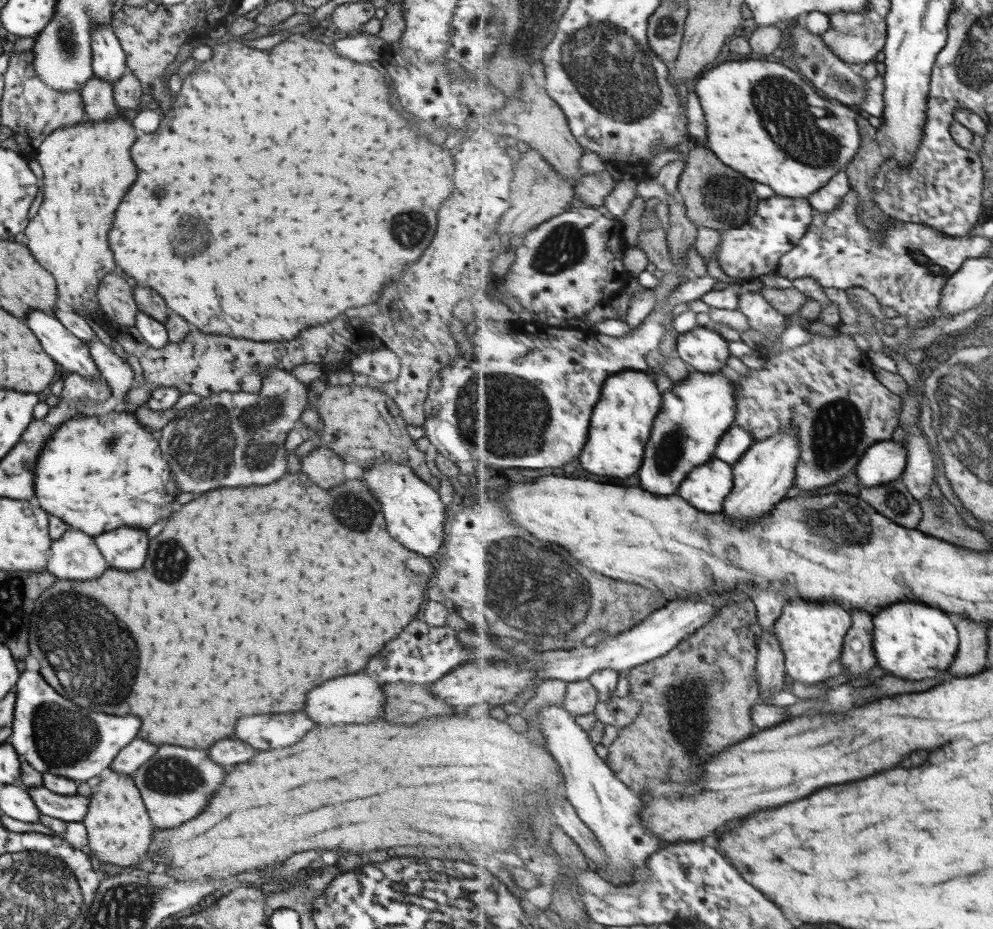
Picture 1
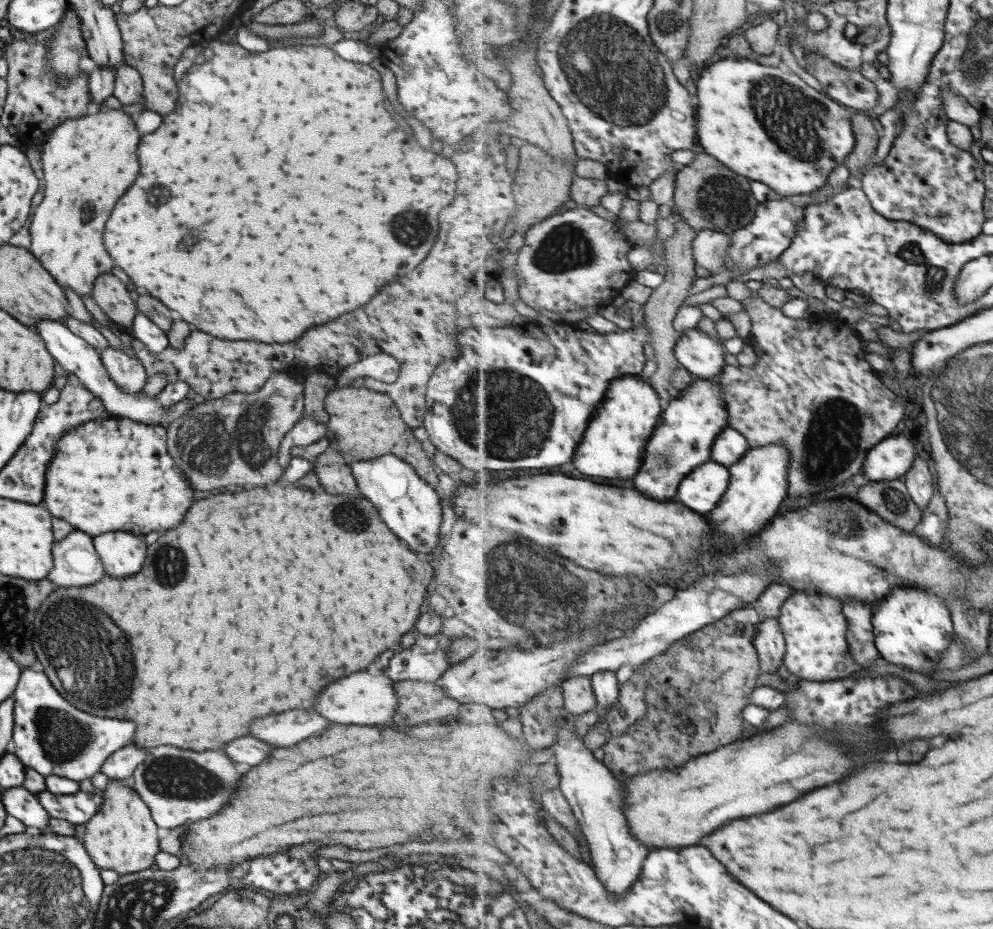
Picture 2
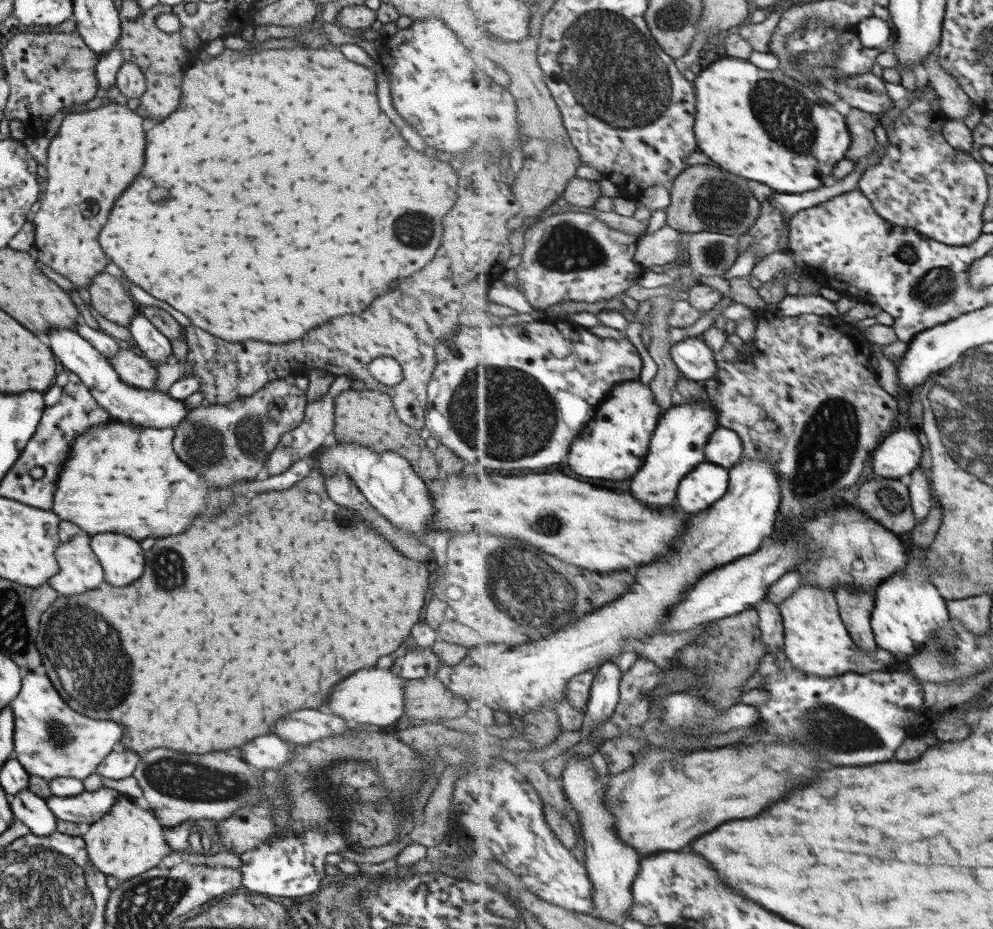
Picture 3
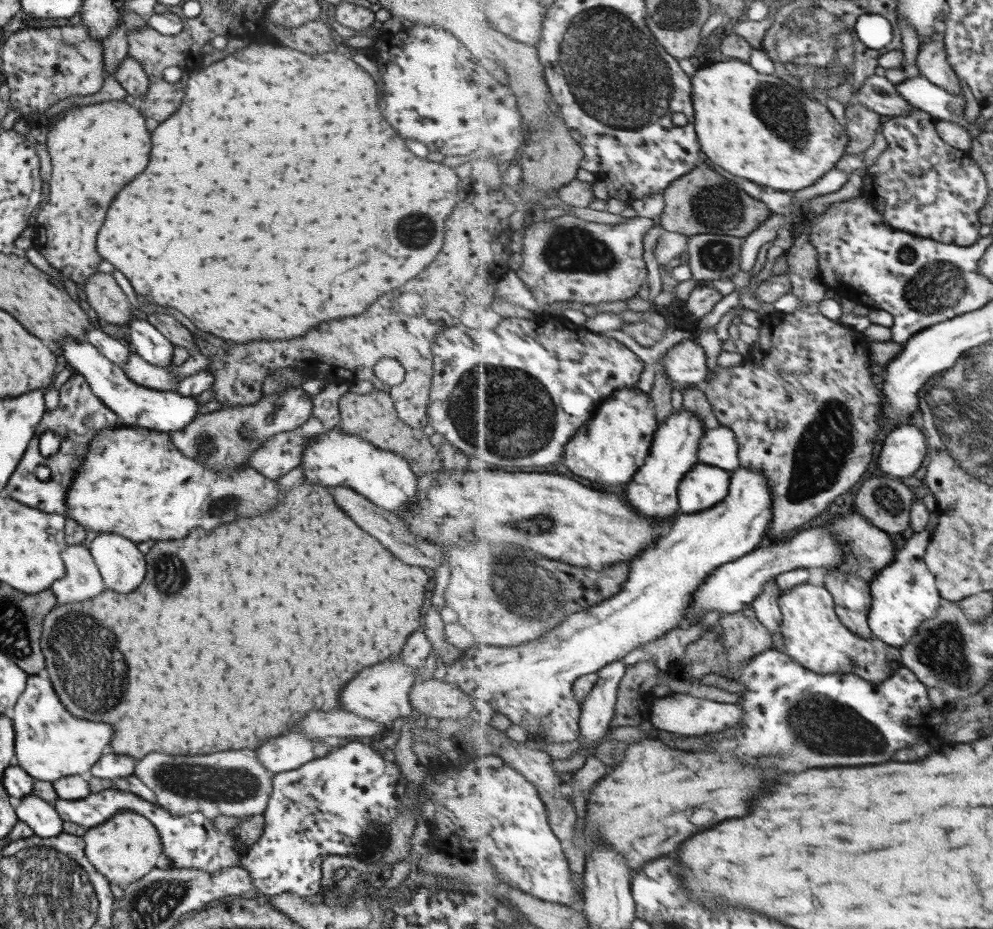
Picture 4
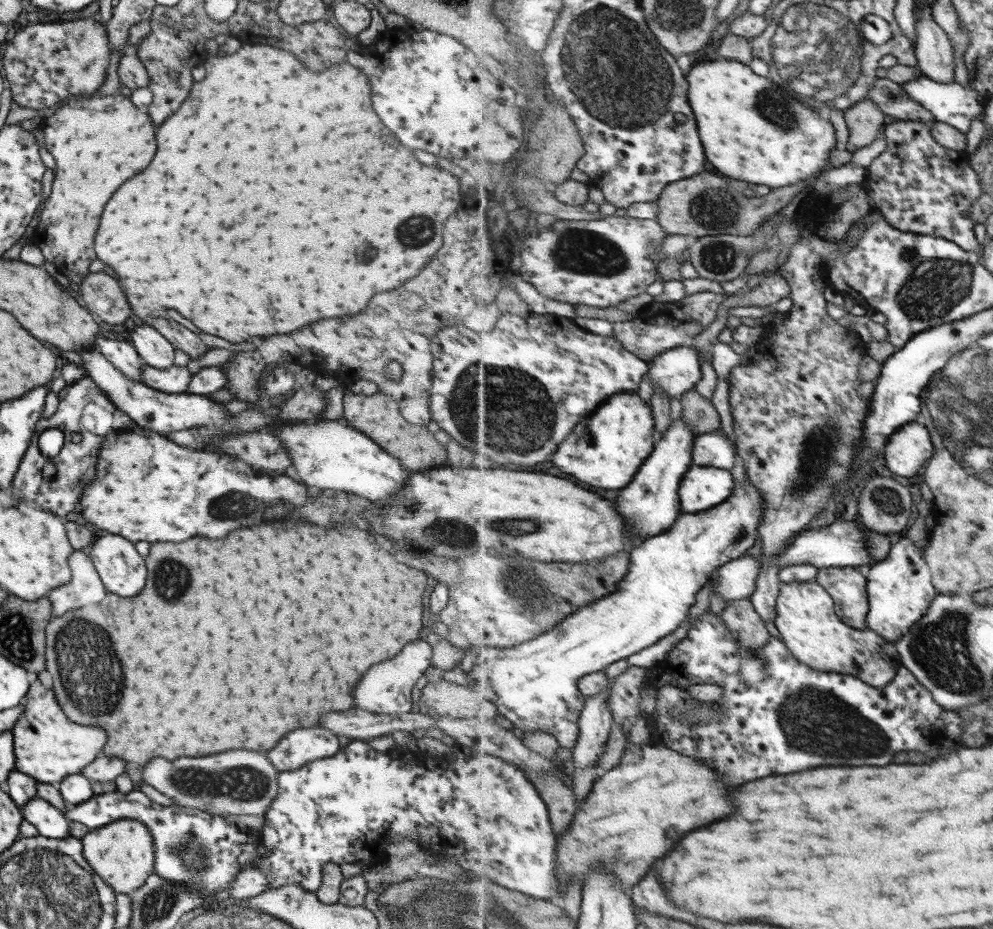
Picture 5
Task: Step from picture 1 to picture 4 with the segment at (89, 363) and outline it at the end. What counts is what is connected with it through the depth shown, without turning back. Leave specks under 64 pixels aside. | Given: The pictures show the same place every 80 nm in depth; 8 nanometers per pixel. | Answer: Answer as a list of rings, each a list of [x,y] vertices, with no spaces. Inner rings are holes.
[[[76,339],[60,342],[62,355],[74,373],[83,375],[92,394],[96,395],[112,412],[118,415],[123,426],[136,426],[150,430],[169,432],[182,430],[197,414],[208,411],[211,406],[202,406],[195,397],[178,394],[176,391],[152,390],[132,382],[123,370],[108,360],[92,344]]]

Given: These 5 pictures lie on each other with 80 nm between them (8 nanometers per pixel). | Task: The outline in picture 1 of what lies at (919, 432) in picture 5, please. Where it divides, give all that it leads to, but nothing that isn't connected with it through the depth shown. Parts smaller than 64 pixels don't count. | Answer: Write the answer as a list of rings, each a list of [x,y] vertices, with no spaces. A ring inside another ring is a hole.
[[[893,440],[882,441],[871,446],[858,465],[857,476],[860,482],[874,488],[903,477],[909,465],[907,443]]]

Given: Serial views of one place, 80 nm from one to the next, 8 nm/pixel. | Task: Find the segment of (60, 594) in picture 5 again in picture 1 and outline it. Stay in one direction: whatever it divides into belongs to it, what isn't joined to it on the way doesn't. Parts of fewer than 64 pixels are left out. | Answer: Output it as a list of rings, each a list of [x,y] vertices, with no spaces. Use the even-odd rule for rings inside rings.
[[[76,529],[67,530],[58,540],[51,544],[52,558],[48,561],[47,570],[58,580],[86,582],[103,576],[109,568],[94,537]]]

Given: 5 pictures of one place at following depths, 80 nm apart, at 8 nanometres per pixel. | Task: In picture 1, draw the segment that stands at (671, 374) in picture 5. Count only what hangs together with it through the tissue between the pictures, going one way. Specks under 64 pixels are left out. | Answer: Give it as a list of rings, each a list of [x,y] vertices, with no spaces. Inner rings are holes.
[[[698,327],[679,334],[678,355],[696,372],[722,373],[732,358],[731,342],[716,329]]]

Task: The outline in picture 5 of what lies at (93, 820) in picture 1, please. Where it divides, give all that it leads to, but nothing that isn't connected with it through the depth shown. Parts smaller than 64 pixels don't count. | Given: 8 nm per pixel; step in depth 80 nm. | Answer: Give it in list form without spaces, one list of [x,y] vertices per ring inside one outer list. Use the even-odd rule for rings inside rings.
[[[118,819],[109,825],[91,829],[81,839],[84,858],[114,892],[132,894],[155,870],[155,846],[148,827],[134,819]]]

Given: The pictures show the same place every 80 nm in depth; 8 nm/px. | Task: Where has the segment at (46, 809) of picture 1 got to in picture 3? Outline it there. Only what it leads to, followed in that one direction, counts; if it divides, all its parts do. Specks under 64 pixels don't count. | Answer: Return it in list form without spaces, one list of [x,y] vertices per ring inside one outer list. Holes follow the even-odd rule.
[[[100,787],[78,796],[59,797],[52,794],[45,798],[45,803],[58,820],[89,826],[102,818],[120,795],[123,794],[115,789]]]

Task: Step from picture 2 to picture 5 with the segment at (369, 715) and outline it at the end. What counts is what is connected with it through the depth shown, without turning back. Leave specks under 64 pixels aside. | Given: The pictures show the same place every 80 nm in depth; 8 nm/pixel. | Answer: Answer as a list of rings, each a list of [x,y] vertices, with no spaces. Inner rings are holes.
[[[414,640],[404,646],[404,650],[398,654],[398,658],[390,658],[386,662],[374,664],[362,680],[354,688],[354,702],[360,710],[376,712],[376,714],[404,714],[413,709],[412,688],[416,686],[418,678],[424,675],[430,666],[433,655],[430,643],[424,640]]]

